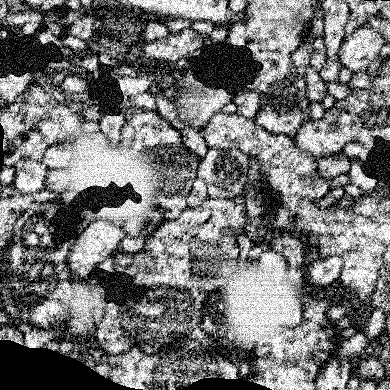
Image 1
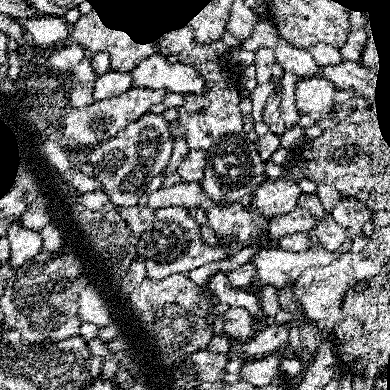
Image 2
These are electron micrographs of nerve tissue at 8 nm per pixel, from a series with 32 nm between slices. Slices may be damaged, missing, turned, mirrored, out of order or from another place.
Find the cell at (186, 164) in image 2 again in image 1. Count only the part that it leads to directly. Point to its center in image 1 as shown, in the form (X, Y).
(247, 103)

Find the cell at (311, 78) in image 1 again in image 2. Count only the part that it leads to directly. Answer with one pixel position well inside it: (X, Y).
(267, 144)

